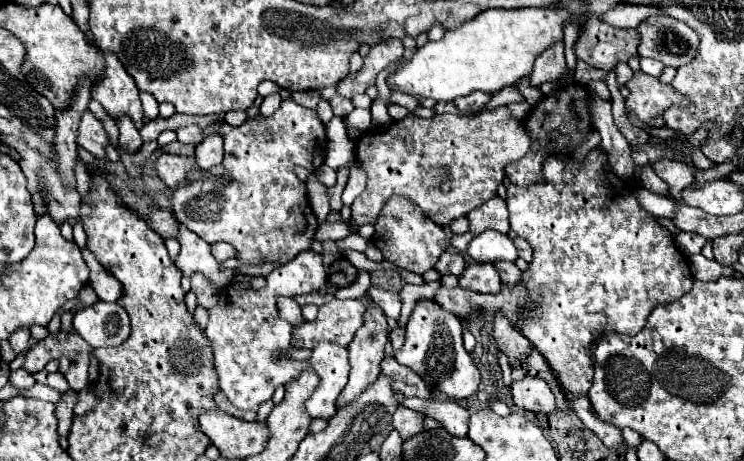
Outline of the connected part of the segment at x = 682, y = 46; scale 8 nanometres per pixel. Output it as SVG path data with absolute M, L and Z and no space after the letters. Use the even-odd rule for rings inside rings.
M653 16L639 26L641 56L655 58L665 66L679 68L697 56L699 38L693 28L669 16Z

